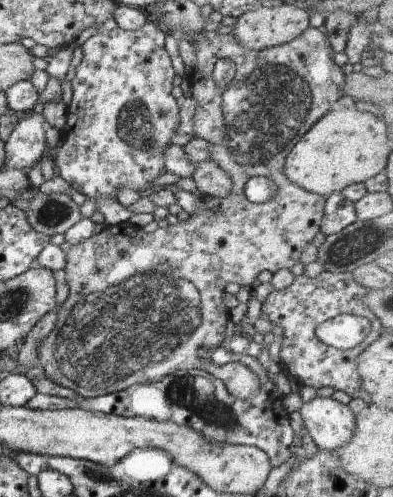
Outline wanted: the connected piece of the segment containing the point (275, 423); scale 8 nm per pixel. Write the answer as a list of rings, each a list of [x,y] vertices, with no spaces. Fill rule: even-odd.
[[[222,346],[213,350],[214,363],[224,365],[228,361],[240,361],[252,370],[260,381],[260,391],[250,399],[232,396],[222,385],[221,380],[202,369],[180,369],[163,377],[159,382],[134,384],[116,393],[96,398],[62,399],[53,395],[36,392],[26,403],[26,407],[35,410],[86,409],[104,413],[114,413],[122,417],[144,417],[158,421],[170,420],[184,427],[192,427],[202,433],[208,441],[258,447],[268,453],[272,468],[282,466],[290,459],[290,445],[294,431],[290,427],[289,413],[283,407],[283,397],[275,383],[270,380],[266,369],[258,358],[236,355]]]

